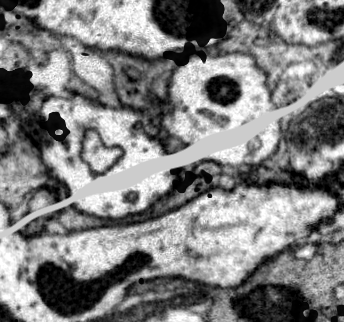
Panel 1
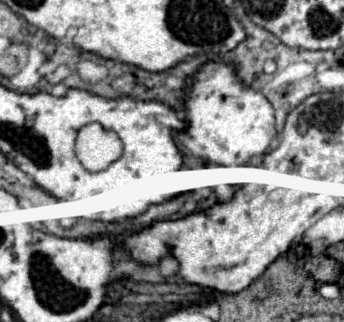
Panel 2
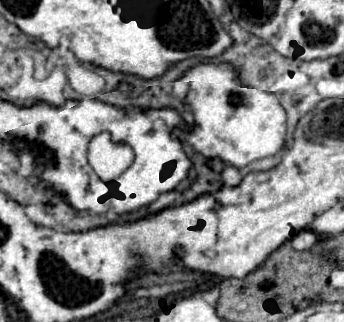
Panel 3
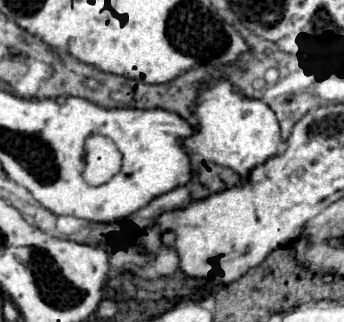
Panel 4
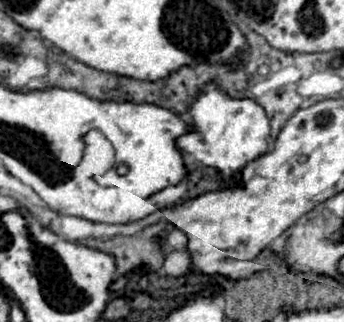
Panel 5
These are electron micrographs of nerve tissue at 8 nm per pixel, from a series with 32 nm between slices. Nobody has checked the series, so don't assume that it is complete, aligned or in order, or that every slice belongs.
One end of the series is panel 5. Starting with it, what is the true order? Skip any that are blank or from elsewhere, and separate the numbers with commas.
5, 4, 2, 3, 1

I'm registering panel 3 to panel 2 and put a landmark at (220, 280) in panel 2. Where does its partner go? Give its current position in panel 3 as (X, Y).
(224, 265)

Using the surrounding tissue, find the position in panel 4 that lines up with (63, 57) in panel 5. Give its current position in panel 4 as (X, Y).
(70, 63)

